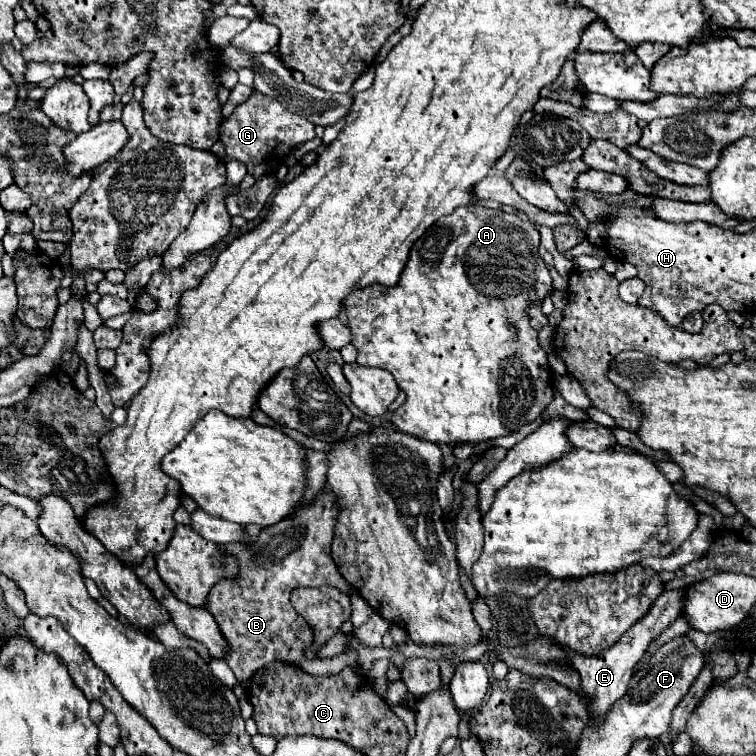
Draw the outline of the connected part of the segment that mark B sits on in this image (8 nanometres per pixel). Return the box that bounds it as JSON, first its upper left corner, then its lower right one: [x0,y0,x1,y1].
[205,490,358,682]

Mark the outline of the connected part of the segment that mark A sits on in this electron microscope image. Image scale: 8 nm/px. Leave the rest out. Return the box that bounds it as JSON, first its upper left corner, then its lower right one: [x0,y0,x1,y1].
[343,204,553,446]

